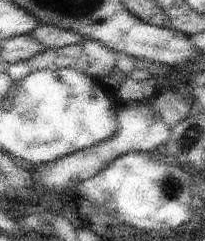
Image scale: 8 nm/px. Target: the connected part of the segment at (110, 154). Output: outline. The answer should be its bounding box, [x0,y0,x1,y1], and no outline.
[29,101,170,195]

